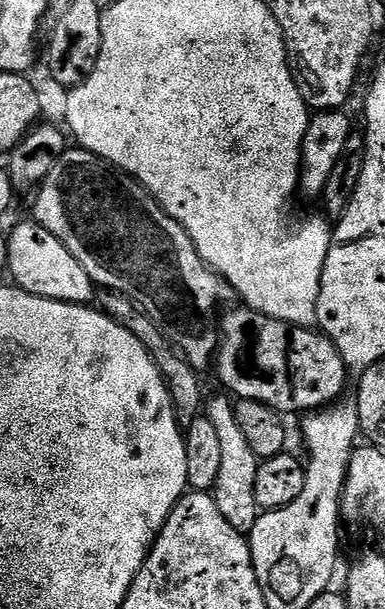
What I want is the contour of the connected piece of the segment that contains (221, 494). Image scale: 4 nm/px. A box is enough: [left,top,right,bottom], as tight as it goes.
[205,399,260,533]

